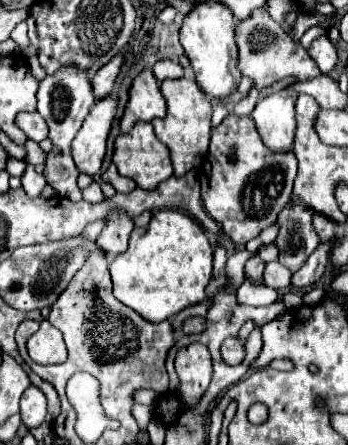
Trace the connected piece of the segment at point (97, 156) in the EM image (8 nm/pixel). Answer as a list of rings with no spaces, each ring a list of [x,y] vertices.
[[[115,95],[97,101],[85,117],[85,123],[79,129],[77,137],[73,139],[73,161],[79,173],[85,173],[89,177],[95,177],[99,173],[107,149],[107,135],[115,117],[115,103]]]

